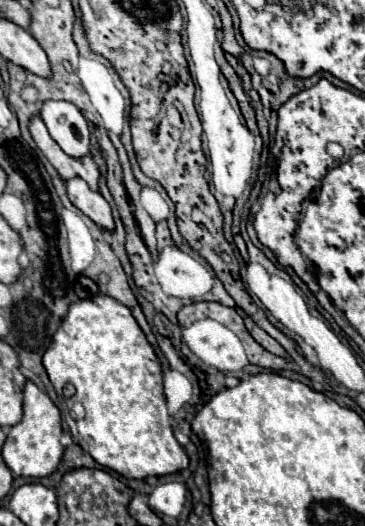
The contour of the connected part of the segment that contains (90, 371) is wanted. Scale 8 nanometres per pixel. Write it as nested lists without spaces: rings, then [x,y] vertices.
[[[104,294],[72,304],[44,352],[44,368],[56,390],[62,390],[66,382],[74,384],[76,394],[68,398],[66,404],[70,410],[76,402],[84,406],[84,418],[72,414],[80,432],[78,444],[98,464],[118,472],[124,478],[136,480],[144,480],[148,476],[166,476],[188,468],[188,456],[172,432],[162,386],[162,366],[128,306]]]

